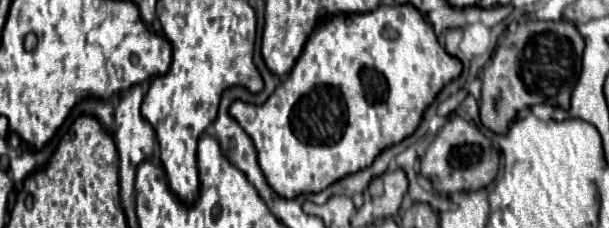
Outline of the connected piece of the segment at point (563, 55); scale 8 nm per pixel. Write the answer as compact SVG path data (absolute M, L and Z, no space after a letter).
M526 21L498 45L482 77L480 119L494 133L506 133L518 111L536 103L570 109L570 95L580 75L584 39L570 21Z

